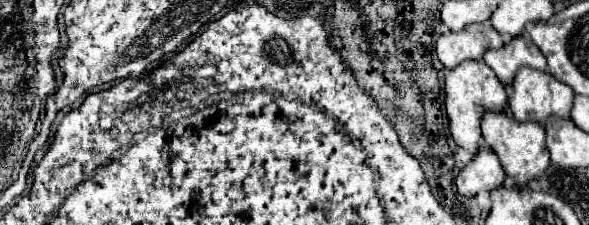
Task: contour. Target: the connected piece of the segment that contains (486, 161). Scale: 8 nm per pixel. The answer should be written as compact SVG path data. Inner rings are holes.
M480 148L476 158L458 174L456 188L464 198L474 198L478 192L492 192L496 186L504 184L506 174L500 166L500 160L490 148Z

